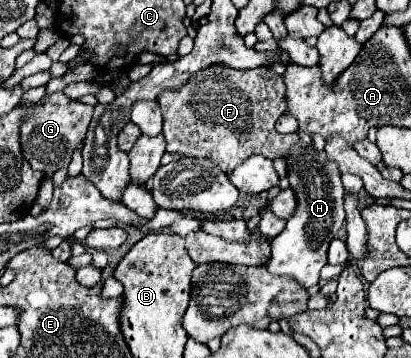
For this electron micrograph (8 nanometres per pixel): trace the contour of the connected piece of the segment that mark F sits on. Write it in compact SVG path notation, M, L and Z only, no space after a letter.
M213 64L193 74L183 88L163 90L157 102L161 106L165 120L163 136L167 140L167 152L179 152L195 158L209 158L223 172L231 172L231 168L247 160L247 156L251 154L263 154L265 158L283 158L285 152L289 152L291 144L295 144L295 140L299 138L297 134L281 136L275 130L277 118L283 116L287 110L287 100L285 100L285 82L271 68L235 70L223 64Z

